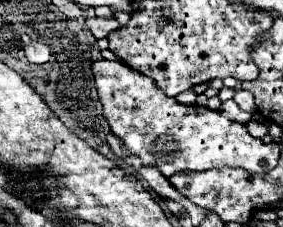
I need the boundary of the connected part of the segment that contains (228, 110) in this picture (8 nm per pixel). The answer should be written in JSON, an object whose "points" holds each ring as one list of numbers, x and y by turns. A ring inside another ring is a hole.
{"points":[[226,100,226,102,222,102,220,112,222,112,226,118,234,120,234,122,242,122,242,124,246,124,246,122,250,122,250,120,252,120,252,114,242,112,234,100]]}

